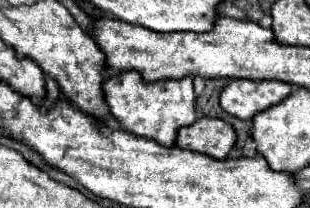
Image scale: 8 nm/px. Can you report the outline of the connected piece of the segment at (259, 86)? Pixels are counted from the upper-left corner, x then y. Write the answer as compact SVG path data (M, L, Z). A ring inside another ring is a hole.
M236 78L222 88L220 106L240 120L250 120L254 114L274 106L276 102L282 102L290 92L292 86L286 82L254 82L246 78Z

